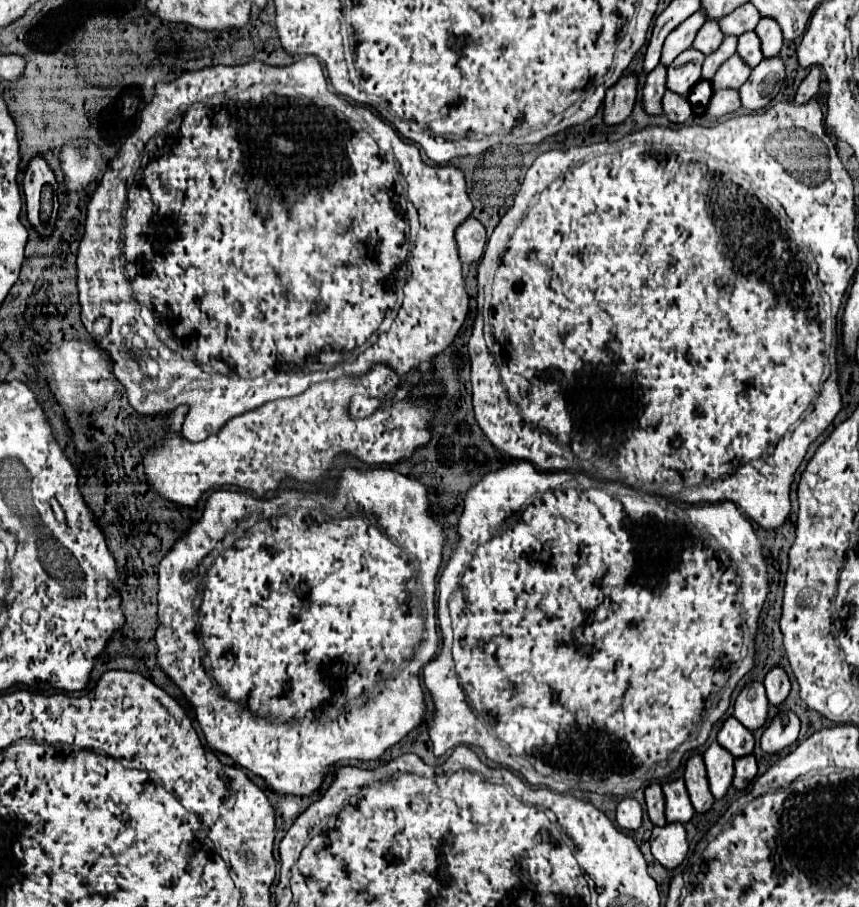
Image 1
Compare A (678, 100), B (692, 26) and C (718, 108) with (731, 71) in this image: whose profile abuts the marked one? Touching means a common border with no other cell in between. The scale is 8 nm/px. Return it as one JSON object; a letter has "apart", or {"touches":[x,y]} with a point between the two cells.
{"A":"apart","B":"apart","C":{"touches":[725,88]}}

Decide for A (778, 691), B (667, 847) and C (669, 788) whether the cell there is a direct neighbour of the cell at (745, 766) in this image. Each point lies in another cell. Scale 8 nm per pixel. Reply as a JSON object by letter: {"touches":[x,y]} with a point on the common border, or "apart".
{"A":"apart","B":"apart","C":"apart"}

